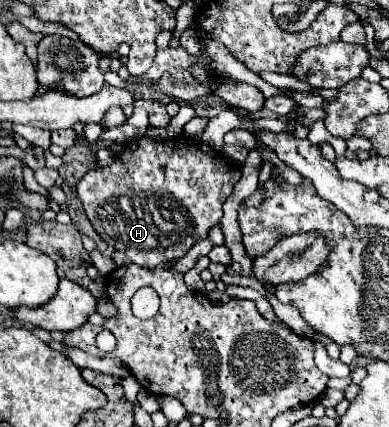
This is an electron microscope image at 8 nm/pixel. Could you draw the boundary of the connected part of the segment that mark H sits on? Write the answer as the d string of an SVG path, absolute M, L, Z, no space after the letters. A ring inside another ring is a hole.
M187 135L173 139L141 137L125 143L111 167L89 171L77 185L77 193L93 229L109 247L125 253L139 267L157 267L181 259L197 241L209 235L209 229L221 221L221 207L239 177L239 167L233 167L223 153L199 139Z

